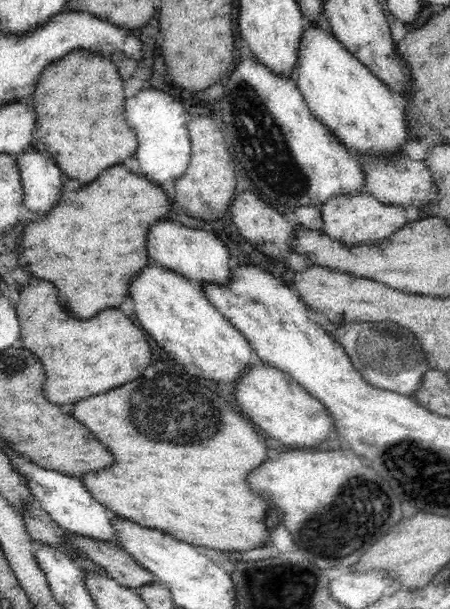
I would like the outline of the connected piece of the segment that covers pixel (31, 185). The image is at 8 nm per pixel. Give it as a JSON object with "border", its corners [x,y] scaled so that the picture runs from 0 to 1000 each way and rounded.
{"border":[[[73,243],[38,255],[36,261],[49,291],[53,338],[91,355],[118,338],[118,332],[129,332],[127,320],[138,319],[136,279],[118,259],[100,259]]]}

